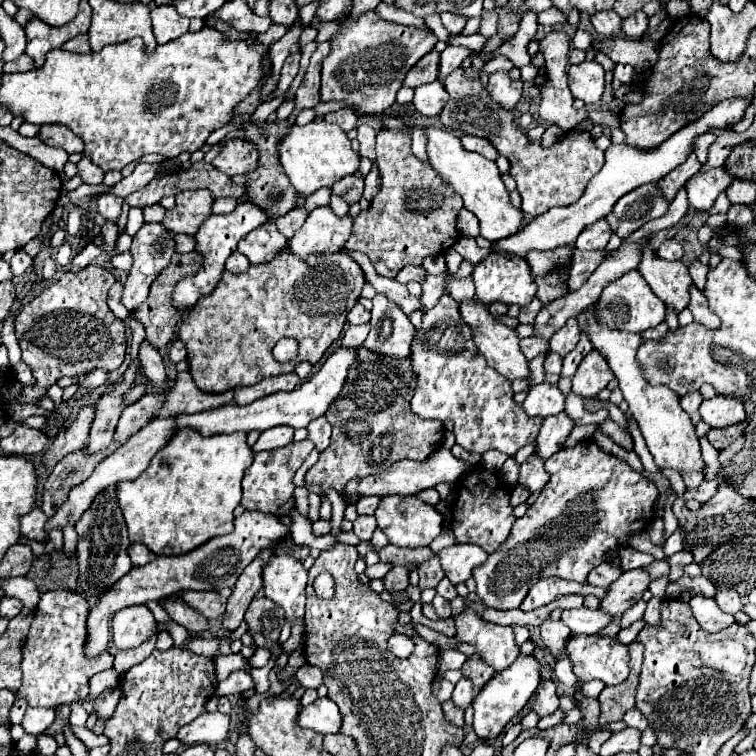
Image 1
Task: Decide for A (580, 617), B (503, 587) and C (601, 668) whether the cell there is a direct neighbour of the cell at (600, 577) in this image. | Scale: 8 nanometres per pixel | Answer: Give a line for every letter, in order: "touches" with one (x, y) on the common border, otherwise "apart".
A: apart
B: touches (592, 569)
C: apart

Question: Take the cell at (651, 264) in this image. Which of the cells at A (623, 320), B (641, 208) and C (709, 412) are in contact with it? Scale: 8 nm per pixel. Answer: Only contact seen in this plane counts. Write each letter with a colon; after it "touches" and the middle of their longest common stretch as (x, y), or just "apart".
A: touches (650, 288)
B: apart
C: apart

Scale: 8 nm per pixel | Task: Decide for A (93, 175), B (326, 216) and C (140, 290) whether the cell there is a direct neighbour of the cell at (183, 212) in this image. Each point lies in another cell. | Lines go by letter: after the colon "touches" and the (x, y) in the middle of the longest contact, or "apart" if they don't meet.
A: apart
B: apart
C: touches (166, 229)

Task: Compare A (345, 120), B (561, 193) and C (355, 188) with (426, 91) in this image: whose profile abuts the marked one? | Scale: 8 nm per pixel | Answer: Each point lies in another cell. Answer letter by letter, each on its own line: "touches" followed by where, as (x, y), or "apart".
A: apart
B: touches (448, 97)
C: apart

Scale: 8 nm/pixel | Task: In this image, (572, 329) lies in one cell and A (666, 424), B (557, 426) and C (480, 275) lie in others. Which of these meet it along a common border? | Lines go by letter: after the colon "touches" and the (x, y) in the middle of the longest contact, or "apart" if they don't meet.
A: touches (579, 327)
B: apart
C: apart

